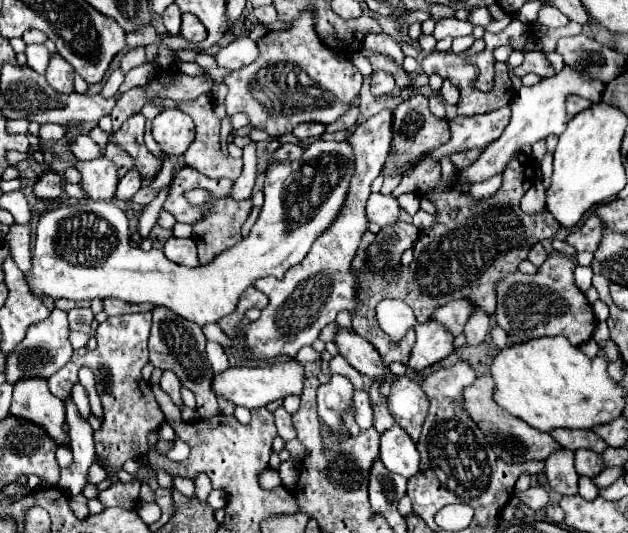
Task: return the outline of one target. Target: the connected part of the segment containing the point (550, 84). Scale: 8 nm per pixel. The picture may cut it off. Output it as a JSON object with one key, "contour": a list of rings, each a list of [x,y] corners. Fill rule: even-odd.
{"contour":[[[565,67],[561,73],[549,77],[549,79],[543,79],[541,83],[533,85],[533,87],[521,87],[513,101],[511,101],[511,123],[505,127],[503,135],[489,143],[477,161],[473,161],[469,167],[461,169],[459,171],[459,179],[461,181],[467,181],[469,185],[475,185],[475,183],[481,183],[481,181],[487,181],[495,175],[501,175],[509,161],[513,159],[513,155],[517,155],[525,145],[533,145],[541,139],[545,139],[547,135],[561,135],[567,127],[567,113],[565,113],[565,99],[567,95],[585,95],[585,99],[597,103],[601,101],[601,93],[603,93],[603,87],[599,81],[589,81],[589,77],[579,77],[579,73],[573,73],[573,69]]]}

